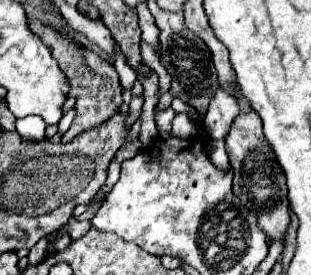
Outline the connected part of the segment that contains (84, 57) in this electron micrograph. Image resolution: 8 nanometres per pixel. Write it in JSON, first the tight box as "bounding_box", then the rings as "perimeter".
{"bounding_box":[29,19,123,143],"perimeter":[[[29,19],[29,29],[39,35],[39,39],[51,49],[51,55],[53,59],[59,63],[61,71],[67,75],[69,79],[69,97],[75,97],[75,111],[77,111],[77,117],[73,121],[73,125],[69,127],[69,131],[61,137],[61,143],[67,143],[67,141],[73,141],[75,135],[79,135],[81,131],[89,131],[89,127],[97,127],[101,123],[105,123],[105,119],[109,119],[109,115],[117,115],[119,107],[123,105],[123,99],[121,99],[121,93],[123,93],[123,87],[119,83],[119,75],[115,71],[115,67],[101,59],[97,53],[93,51],[87,51],[87,49],[81,49],[81,47],[75,47],[73,43],[69,43],[67,39],[63,39],[57,31],[53,31],[51,27],[43,25],[41,21],[37,19]]]}

